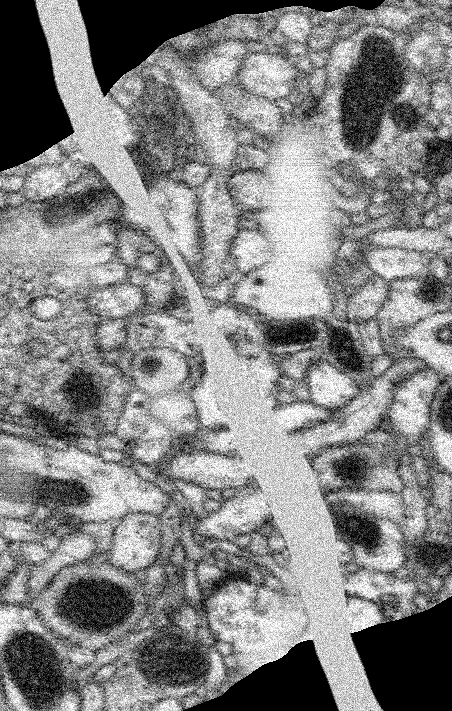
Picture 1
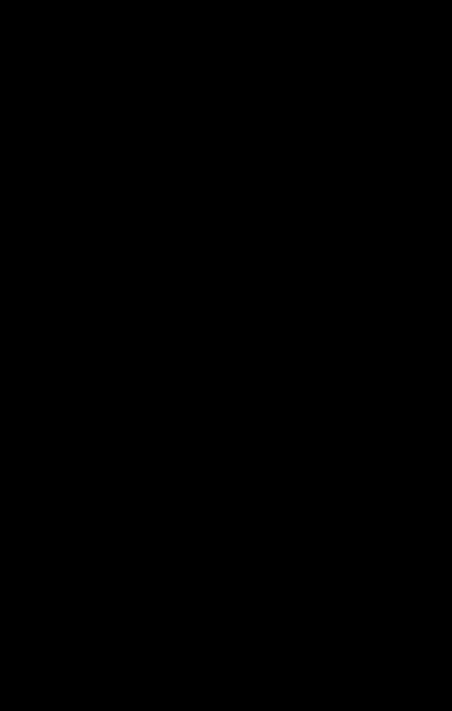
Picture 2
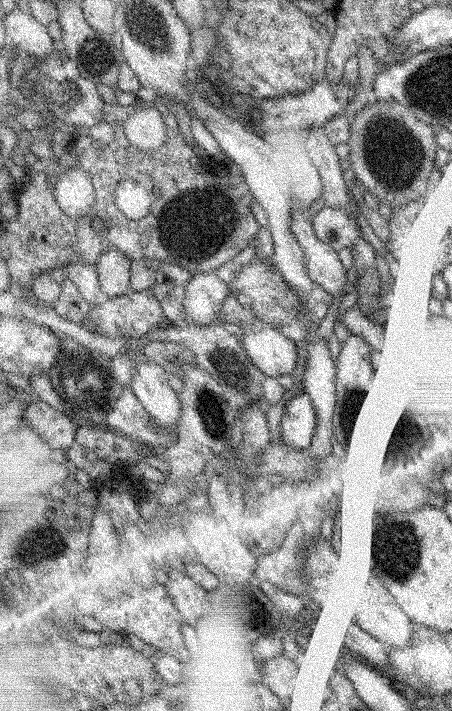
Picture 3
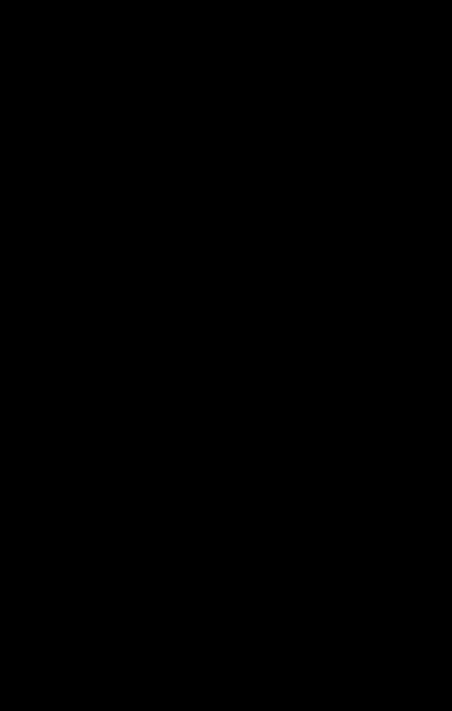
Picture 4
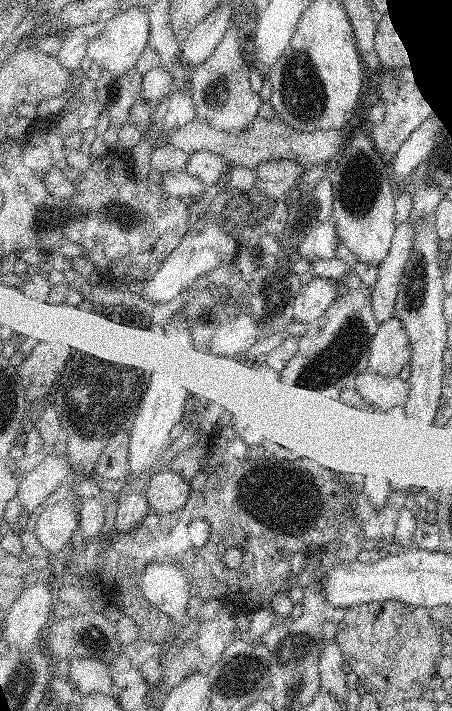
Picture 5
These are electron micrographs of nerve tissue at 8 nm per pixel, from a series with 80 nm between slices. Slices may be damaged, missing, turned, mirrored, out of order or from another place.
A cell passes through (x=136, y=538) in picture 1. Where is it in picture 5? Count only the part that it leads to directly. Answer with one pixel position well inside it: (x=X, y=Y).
(x=383, y=391)

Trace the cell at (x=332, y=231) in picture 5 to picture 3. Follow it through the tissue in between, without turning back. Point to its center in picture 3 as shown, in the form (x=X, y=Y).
(x=300, y=424)

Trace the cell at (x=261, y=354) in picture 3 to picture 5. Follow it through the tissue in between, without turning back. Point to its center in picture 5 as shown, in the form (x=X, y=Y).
(x=316, y=296)

